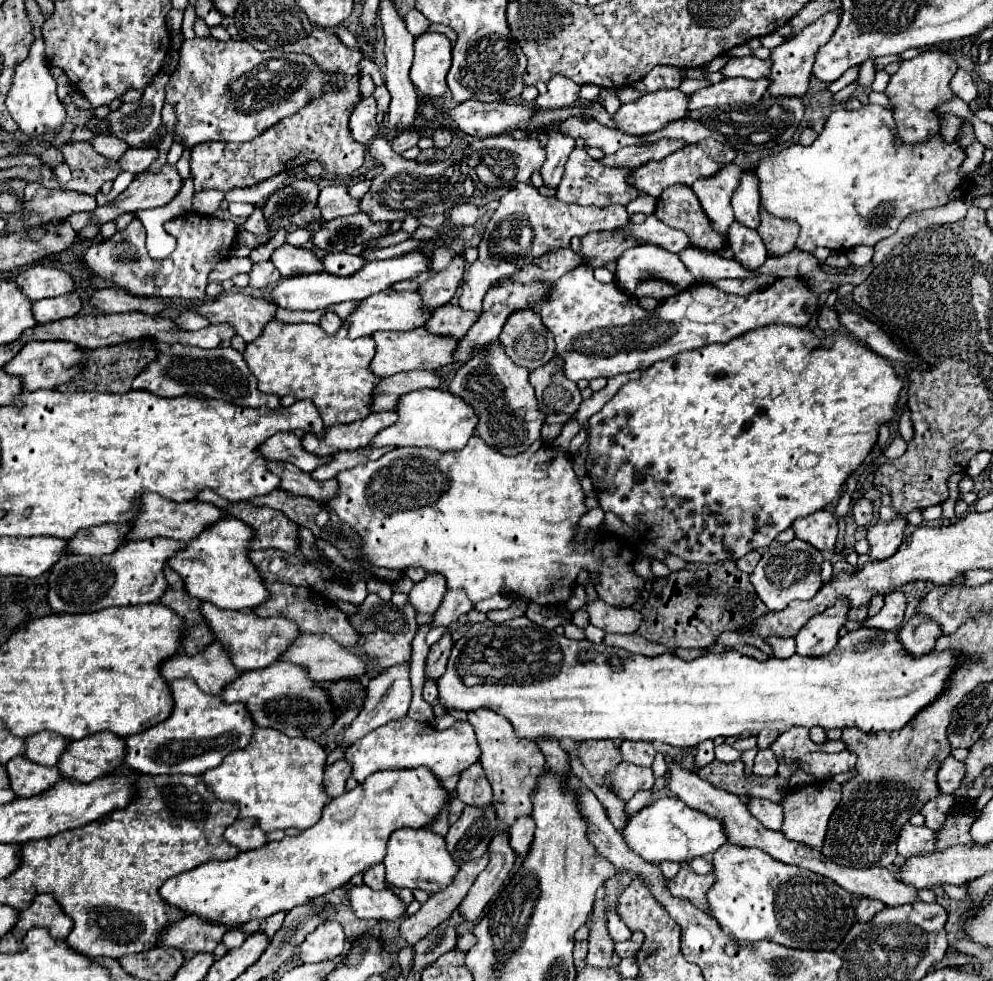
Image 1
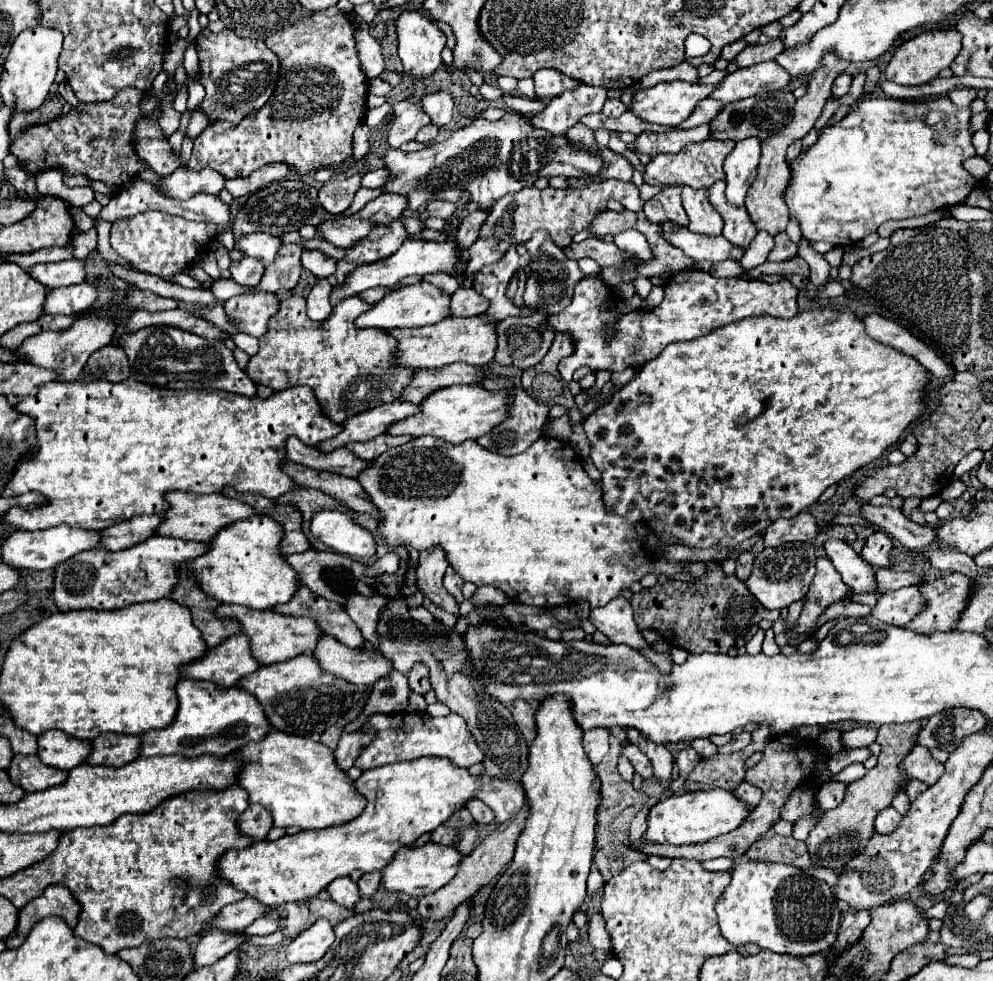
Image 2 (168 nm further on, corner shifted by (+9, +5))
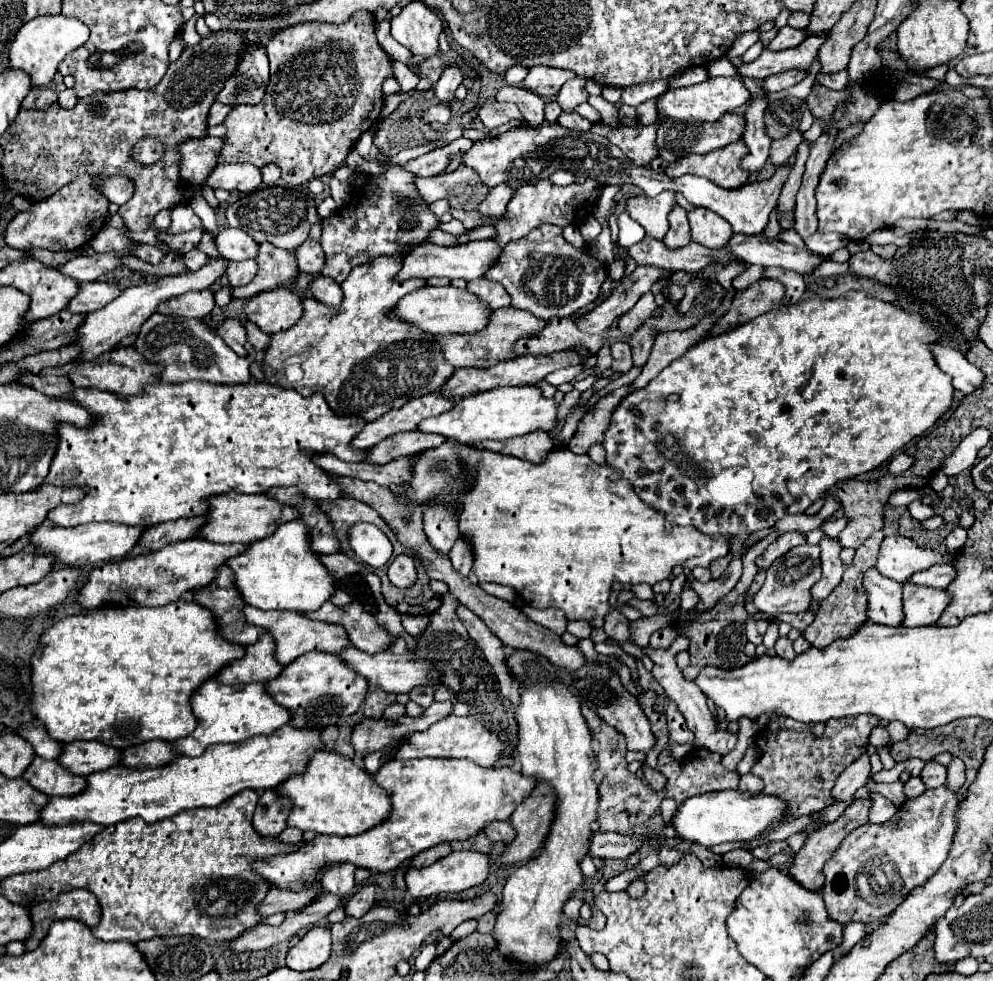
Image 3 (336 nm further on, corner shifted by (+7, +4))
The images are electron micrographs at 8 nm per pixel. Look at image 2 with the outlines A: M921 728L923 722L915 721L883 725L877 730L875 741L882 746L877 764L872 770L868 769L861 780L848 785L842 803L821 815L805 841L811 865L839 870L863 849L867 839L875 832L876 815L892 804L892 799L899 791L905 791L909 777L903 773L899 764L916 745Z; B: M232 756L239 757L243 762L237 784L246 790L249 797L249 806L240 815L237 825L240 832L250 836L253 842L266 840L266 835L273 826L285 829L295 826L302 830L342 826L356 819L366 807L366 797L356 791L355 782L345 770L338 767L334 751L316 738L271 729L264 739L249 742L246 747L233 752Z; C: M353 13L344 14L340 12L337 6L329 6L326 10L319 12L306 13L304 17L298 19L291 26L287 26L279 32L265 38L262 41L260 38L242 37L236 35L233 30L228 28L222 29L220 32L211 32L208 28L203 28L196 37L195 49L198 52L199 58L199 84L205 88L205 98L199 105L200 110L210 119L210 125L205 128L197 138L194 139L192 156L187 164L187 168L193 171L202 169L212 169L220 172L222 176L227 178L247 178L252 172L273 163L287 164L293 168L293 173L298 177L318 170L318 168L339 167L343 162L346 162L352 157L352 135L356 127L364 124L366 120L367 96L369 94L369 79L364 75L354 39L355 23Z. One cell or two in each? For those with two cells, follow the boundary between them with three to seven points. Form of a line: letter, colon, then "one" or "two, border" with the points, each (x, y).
A: one
B: two, border (249, 803), (263, 805), (271, 813), (274, 825)
C: two, border (265, 41), (279, 62), (273, 92), (263, 106), (239, 122), (218, 119), (211, 123)

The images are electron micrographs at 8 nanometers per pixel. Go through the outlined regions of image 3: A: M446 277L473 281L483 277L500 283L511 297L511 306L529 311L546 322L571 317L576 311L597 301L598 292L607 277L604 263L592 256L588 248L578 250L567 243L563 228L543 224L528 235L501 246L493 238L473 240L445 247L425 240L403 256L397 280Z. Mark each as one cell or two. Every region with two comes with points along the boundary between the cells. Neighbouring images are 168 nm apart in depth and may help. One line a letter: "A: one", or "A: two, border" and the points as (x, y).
A: two, border (503, 246), (498, 257), (485, 271), (483, 276)

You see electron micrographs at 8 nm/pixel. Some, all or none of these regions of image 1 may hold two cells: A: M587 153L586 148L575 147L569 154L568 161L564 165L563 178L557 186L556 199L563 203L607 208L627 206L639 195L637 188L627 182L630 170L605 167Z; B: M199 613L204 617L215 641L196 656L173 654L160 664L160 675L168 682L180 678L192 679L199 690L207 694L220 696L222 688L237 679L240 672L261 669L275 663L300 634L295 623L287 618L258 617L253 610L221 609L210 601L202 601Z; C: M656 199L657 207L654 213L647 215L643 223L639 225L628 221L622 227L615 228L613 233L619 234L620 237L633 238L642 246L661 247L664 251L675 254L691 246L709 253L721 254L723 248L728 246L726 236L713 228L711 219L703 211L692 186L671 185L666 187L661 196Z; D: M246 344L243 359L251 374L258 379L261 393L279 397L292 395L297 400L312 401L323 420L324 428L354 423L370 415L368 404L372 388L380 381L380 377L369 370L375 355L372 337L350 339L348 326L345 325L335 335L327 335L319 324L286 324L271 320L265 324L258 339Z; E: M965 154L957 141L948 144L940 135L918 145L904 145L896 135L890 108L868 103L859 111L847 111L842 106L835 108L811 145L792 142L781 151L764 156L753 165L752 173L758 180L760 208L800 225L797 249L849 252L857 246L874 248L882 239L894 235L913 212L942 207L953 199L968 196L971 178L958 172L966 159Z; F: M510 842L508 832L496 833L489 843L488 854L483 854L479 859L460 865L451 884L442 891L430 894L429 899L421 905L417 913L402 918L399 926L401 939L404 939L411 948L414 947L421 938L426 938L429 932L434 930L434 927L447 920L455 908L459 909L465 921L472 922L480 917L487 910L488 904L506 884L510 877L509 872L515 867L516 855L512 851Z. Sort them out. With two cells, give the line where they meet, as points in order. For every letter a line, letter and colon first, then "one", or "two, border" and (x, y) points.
A: one
B: two, border (215, 641), (228, 656), (235, 668), (240, 671)
C: two, border (653, 214), (672, 228), (681, 229), (692, 245)
D: one
E: one
F: two, border (488, 854), (487, 864), (472, 882), (458, 907)

